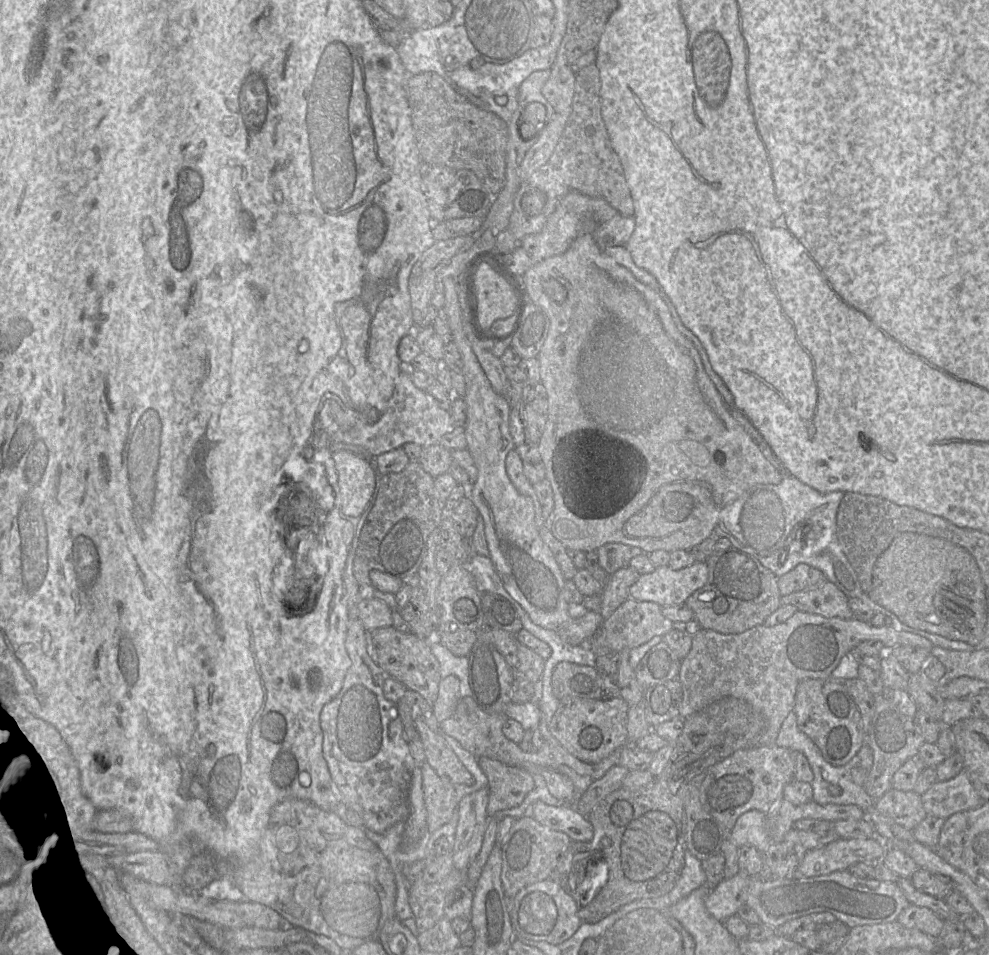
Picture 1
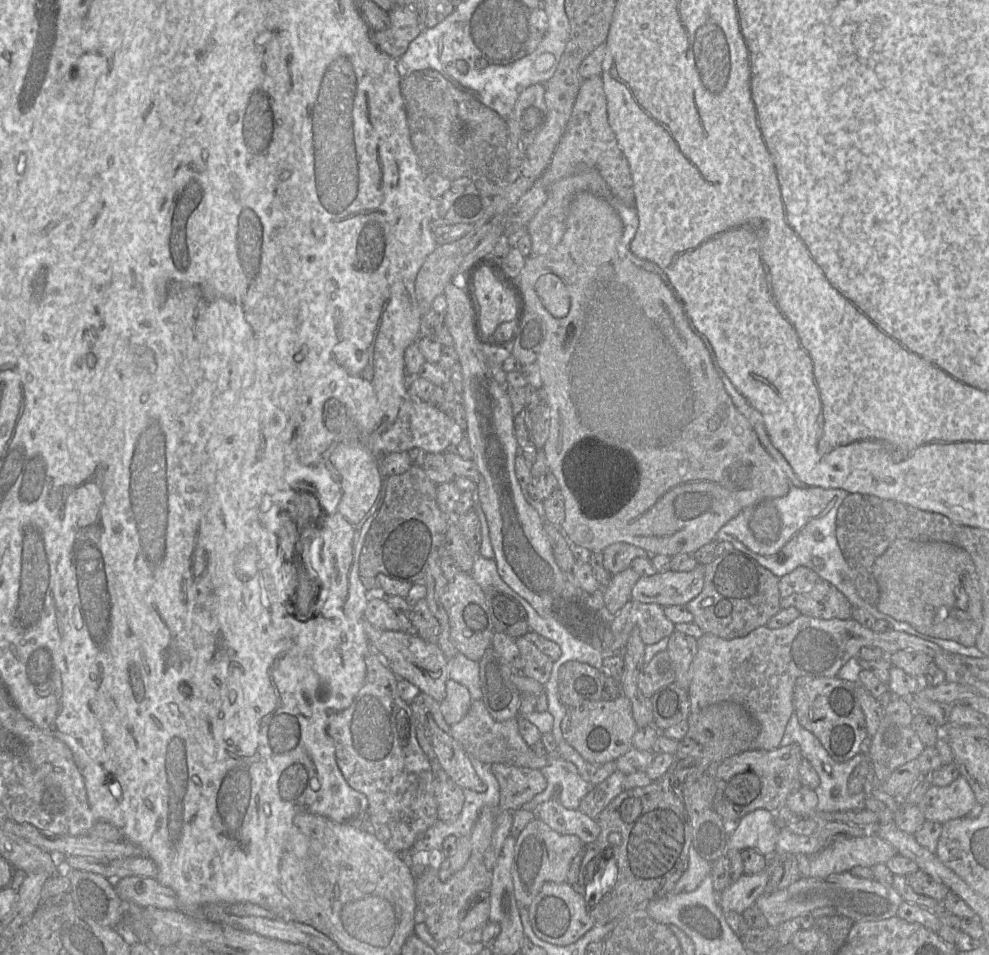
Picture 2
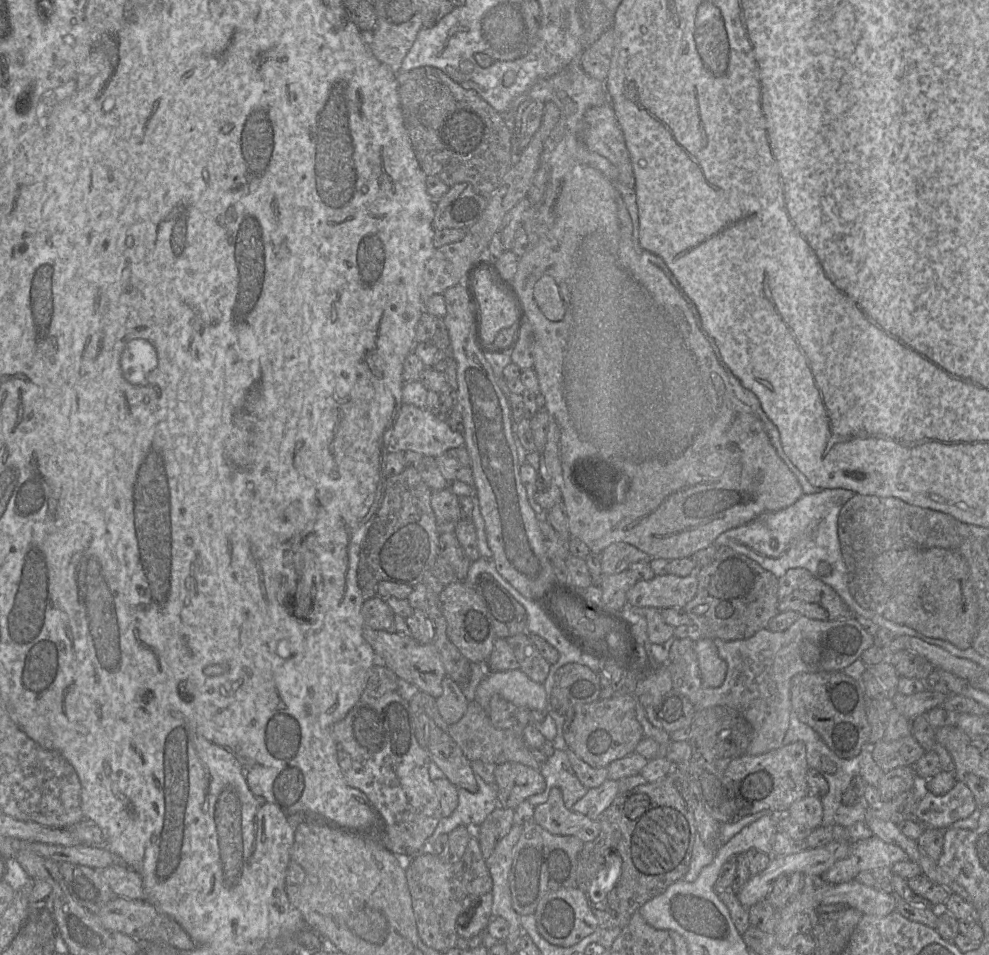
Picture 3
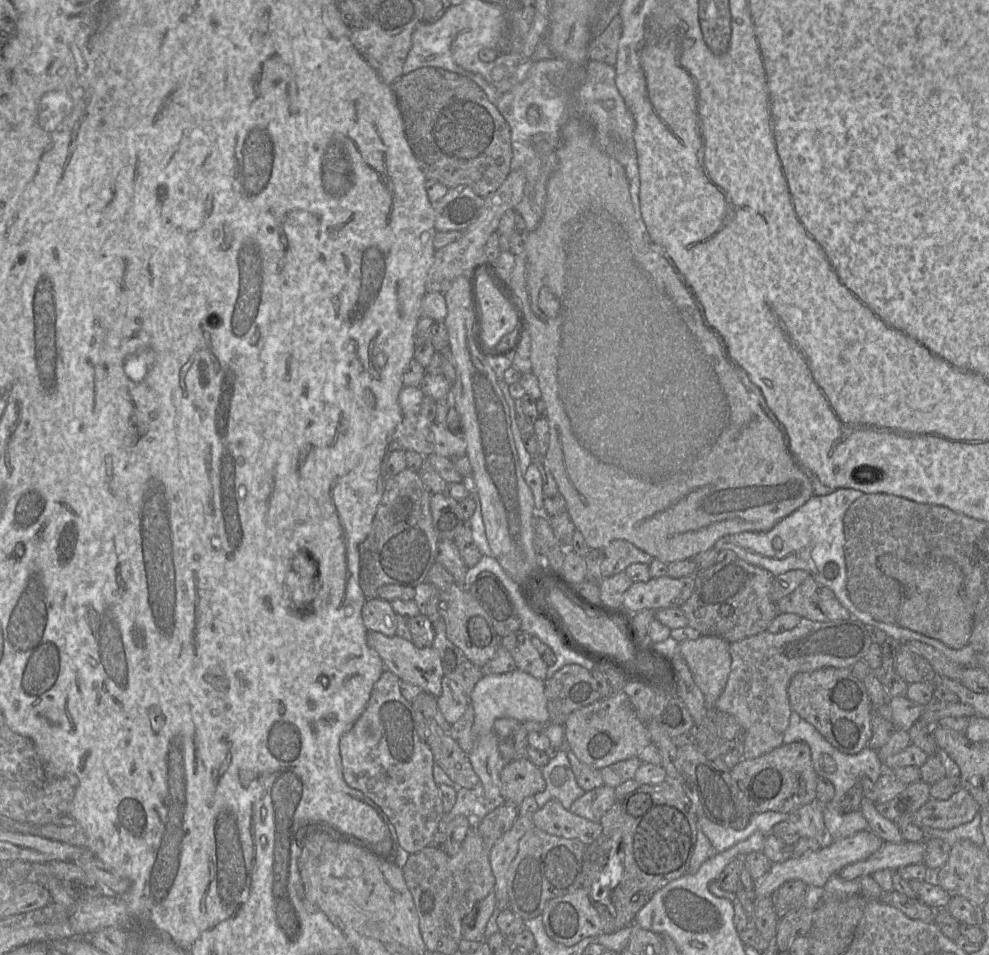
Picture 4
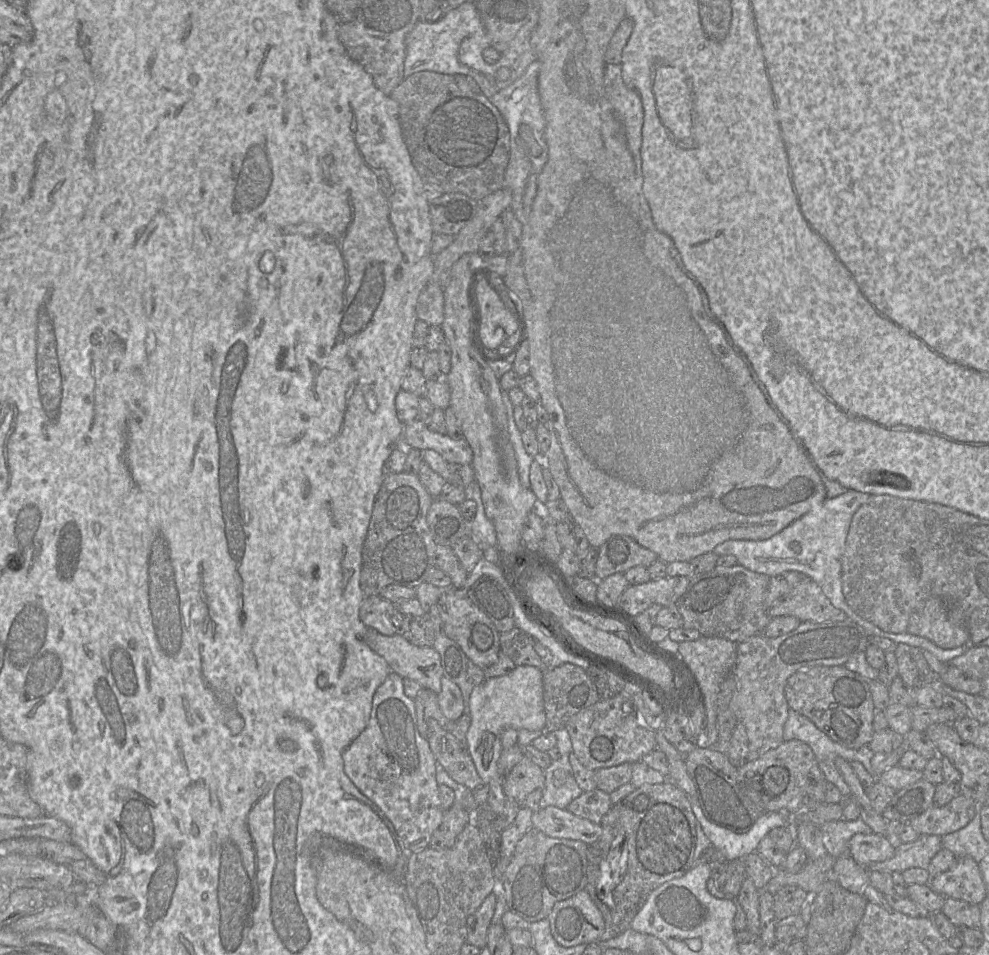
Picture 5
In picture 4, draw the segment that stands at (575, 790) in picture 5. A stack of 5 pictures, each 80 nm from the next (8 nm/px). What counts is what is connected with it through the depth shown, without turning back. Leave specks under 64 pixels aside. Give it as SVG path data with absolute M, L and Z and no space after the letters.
M558 750L557 755L542 768L542 775L546 788L535 795L539 808L548 801L556 799L565 809L569 810L572 803L585 793L576 781L565 751Z

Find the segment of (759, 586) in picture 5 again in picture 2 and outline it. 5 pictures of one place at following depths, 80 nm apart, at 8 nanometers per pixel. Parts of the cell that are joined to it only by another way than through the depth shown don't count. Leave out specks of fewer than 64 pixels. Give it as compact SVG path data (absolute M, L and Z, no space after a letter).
M734 548L704 566L703 589L686 607L704 634L726 640L745 637L780 612L779 579L754 558Z

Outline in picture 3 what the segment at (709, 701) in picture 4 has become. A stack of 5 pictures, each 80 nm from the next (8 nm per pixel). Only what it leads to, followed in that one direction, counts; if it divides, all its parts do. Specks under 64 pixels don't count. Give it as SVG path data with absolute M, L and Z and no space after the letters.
M702 637L694 644L703 687L717 688L725 680L727 664L718 655L713 639Z

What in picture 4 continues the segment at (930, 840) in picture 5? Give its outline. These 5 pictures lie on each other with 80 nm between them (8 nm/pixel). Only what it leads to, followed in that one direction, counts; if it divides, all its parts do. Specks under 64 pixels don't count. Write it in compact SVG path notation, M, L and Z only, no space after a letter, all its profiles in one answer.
M925 841L884 842L878 851L864 860L846 865L838 875L845 880L853 880L883 869L897 871L907 865L922 863L925 851Z

